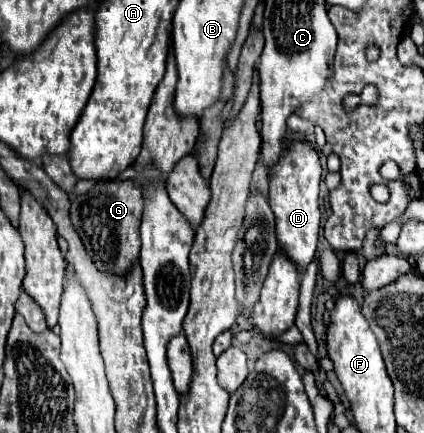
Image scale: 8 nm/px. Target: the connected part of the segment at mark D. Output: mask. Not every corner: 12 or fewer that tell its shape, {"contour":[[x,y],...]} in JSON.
{"contour":[[293,143],[273,167],[281,253],[305,275],[319,235],[319,153]]}

